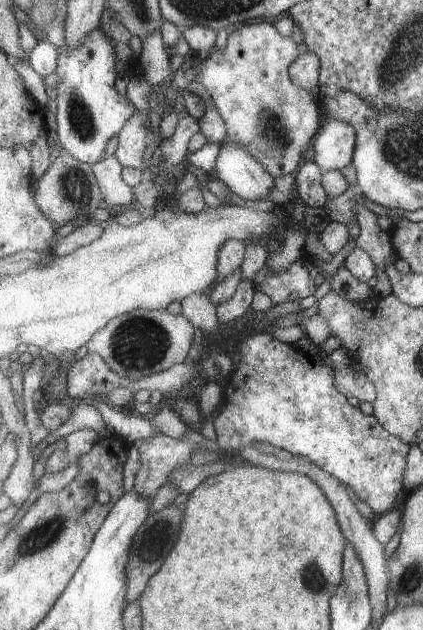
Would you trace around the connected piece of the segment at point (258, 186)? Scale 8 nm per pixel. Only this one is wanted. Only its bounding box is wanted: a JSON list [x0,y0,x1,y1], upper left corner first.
[215,143,277,200]

